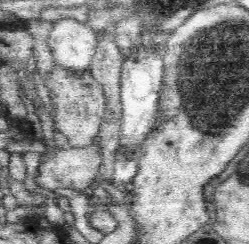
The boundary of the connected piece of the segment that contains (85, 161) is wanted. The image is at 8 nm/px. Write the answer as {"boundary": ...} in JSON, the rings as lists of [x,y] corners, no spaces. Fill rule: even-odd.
{"boundary":[[[97,136],[89,146],[56,149],[40,163],[35,177],[37,185],[51,191],[59,187],[81,191],[94,185],[101,165],[99,145],[100,137]]]}

